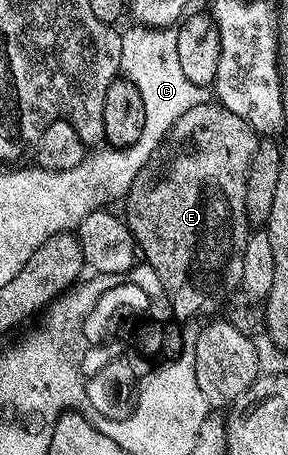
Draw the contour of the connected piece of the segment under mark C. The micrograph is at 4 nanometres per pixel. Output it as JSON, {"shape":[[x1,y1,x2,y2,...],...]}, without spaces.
{"shape":[[133,24,121,38,121,66,119,71,128,81,137,86,144,103,146,134,163,135,173,128,193,106,209,103,211,91,201,84,192,83,181,69,177,53,178,33,159,27]]}

